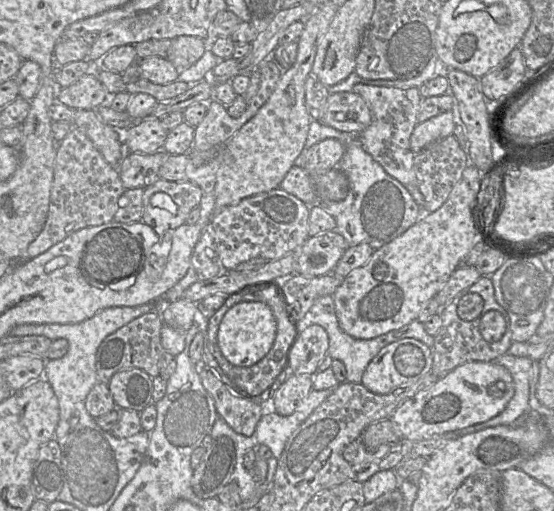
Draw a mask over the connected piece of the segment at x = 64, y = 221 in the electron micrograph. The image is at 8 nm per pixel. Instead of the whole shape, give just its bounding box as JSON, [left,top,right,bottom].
[16,127,124,261]

